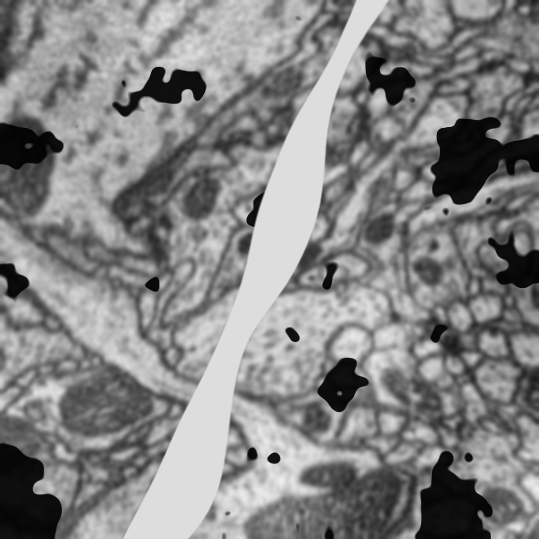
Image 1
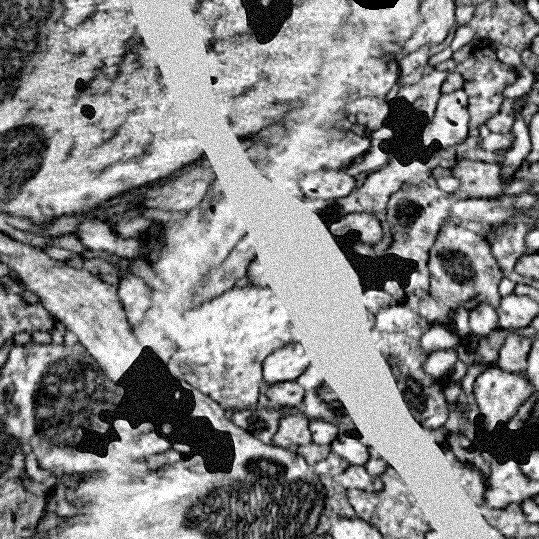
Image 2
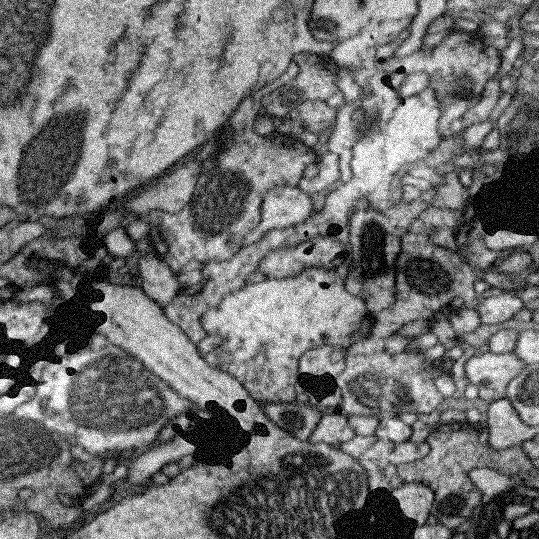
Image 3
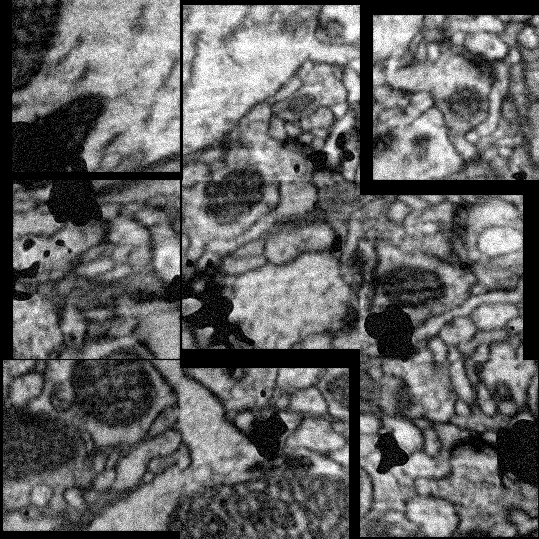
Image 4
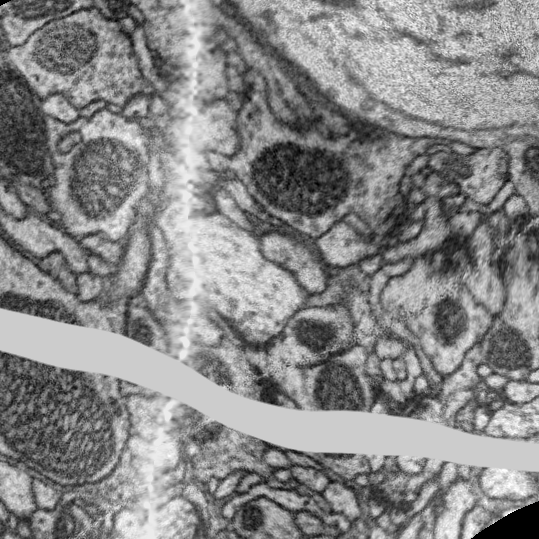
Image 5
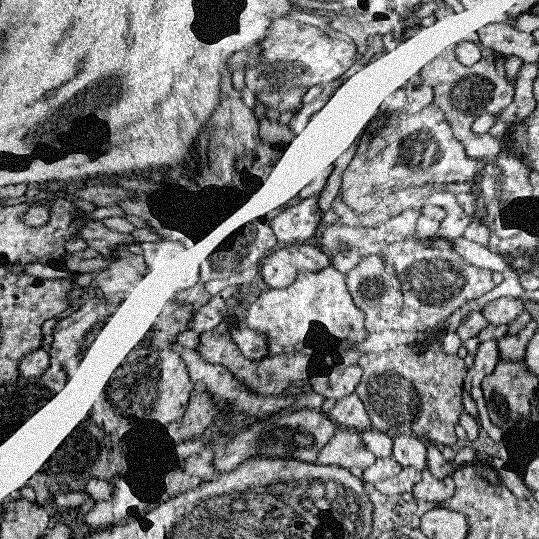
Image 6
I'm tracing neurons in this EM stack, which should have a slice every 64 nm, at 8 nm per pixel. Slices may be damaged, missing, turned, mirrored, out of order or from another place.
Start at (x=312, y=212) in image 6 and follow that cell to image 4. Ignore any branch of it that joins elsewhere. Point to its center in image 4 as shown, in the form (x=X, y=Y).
(x=298, y=196)

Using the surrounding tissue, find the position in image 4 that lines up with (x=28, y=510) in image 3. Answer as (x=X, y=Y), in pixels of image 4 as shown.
(x=45, y=510)

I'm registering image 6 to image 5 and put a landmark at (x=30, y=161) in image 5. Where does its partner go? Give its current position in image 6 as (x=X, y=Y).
(x=87, y=450)

